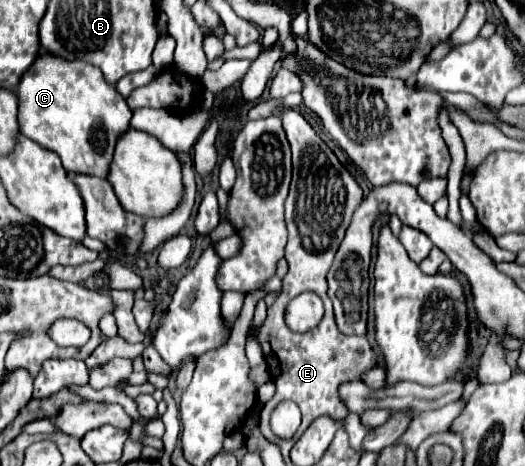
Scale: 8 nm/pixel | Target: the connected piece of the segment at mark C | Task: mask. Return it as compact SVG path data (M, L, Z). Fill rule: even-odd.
M38 56L38 60L30 66L30 70L22 76L18 84L18 120L24 136L40 144L42 148L50 148L56 152L64 164L64 168L72 174L88 174L106 178L110 172L110 162L114 156L114 146L118 138L130 128L132 110L126 106L126 100L118 94L118 90L108 84L102 76L102 70L90 66L88 62L68 62L58 56Z

